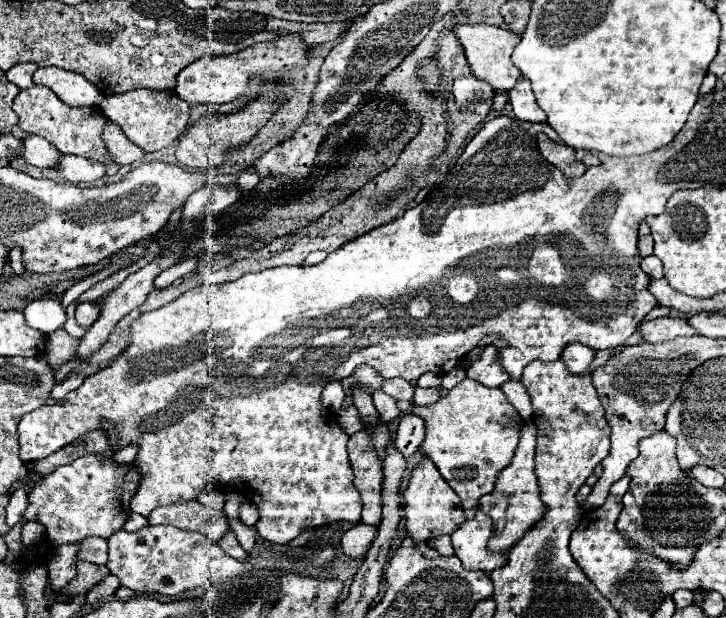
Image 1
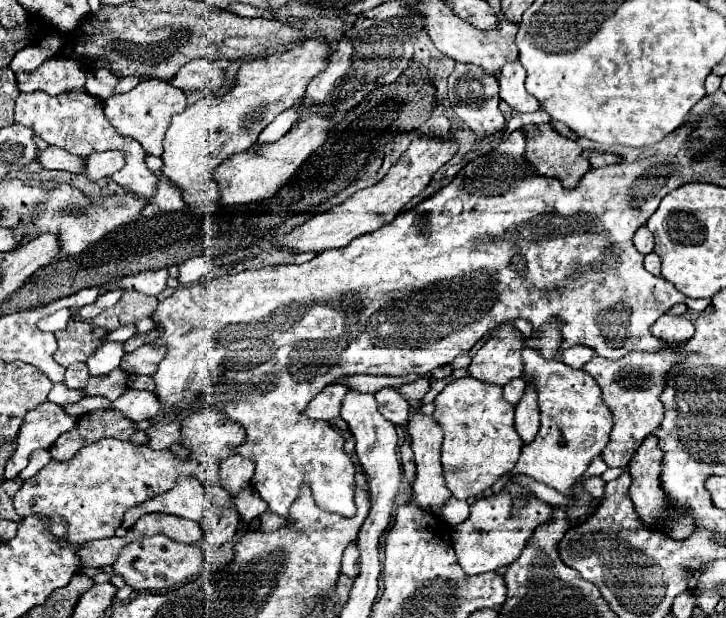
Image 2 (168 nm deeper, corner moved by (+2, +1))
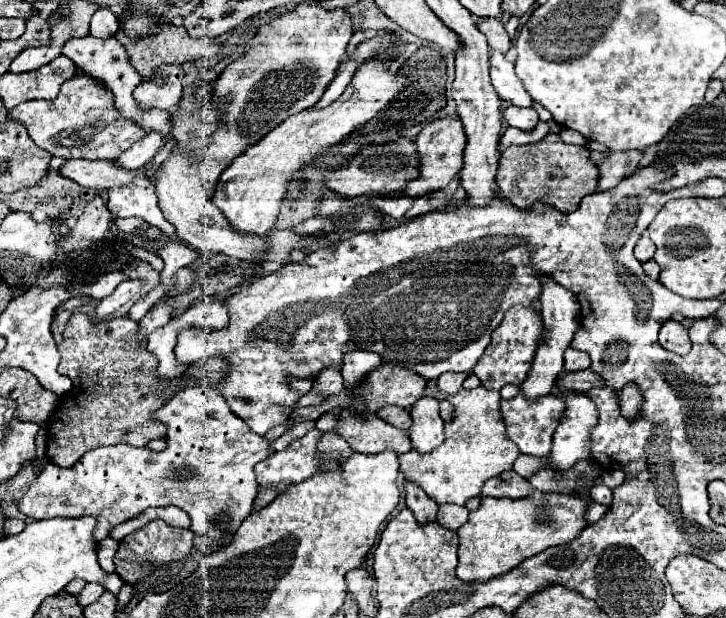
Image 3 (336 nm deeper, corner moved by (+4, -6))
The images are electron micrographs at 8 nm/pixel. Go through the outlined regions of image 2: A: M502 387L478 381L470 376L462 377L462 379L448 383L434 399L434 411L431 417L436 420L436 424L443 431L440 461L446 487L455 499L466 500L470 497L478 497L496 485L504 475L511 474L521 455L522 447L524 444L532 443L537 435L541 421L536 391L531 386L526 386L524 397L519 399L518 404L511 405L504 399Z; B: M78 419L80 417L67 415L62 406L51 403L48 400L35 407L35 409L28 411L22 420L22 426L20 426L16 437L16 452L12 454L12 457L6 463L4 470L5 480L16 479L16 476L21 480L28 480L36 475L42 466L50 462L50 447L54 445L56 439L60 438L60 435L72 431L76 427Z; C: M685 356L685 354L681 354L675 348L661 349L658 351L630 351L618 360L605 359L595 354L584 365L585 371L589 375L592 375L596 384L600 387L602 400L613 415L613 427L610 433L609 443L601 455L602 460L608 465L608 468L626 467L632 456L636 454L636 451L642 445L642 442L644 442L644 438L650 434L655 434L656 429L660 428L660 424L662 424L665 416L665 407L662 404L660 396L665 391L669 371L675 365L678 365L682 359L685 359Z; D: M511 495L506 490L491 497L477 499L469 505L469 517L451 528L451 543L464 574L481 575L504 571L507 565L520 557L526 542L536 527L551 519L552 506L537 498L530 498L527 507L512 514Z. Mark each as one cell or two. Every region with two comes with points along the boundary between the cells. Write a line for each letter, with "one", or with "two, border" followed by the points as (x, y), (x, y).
A: two, border (515, 405), (514, 427), (524, 443)
B: two, border (48, 450), (35, 450), (28, 457), (26, 466), (16, 475)
C: one
D: one

